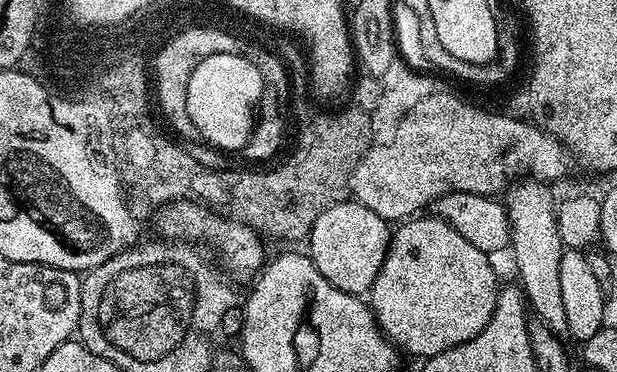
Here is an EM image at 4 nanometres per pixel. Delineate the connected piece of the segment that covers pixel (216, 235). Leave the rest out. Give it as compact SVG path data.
M180 200L164 205L158 215L157 223L167 234L175 234L178 230L192 230L203 238L211 241L213 249L219 253L223 266L235 278L254 279L265 265L263 258L263 246L260 235L251 227L243 225L242 222L224 218L222 214L216 214L214 210L190 200Z

